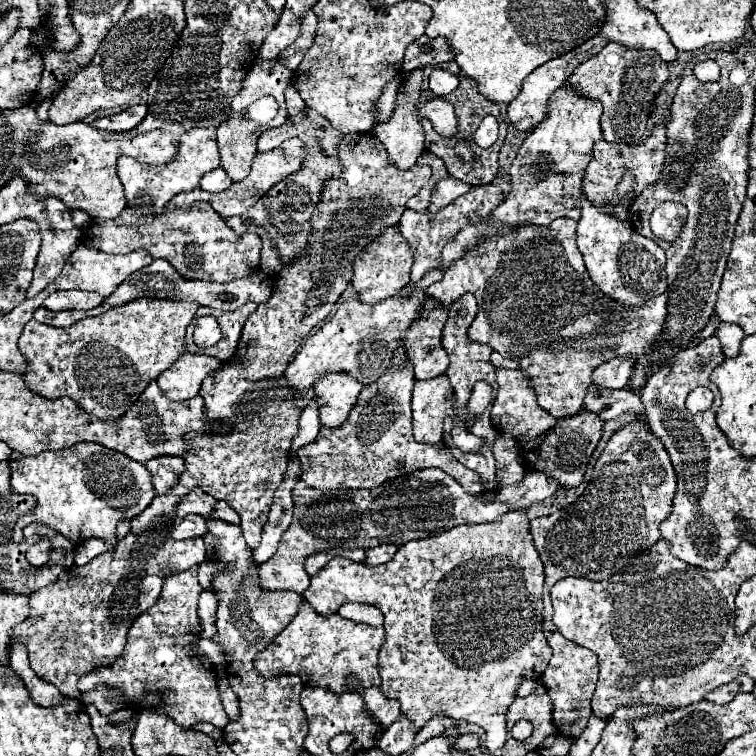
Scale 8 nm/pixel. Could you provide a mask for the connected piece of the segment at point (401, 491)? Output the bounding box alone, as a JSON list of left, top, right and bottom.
[260,469,560,593]

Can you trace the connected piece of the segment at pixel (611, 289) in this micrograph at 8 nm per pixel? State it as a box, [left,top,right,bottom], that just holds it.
[576,199,666,307]

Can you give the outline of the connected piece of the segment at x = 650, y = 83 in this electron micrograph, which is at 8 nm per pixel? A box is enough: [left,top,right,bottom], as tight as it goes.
[568,43,668,143]

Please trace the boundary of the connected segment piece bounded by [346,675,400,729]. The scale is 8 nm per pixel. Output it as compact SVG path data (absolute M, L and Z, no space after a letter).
M348 675L346 687L364 699L366 711L376 719L378 725L382 725L382 729L388 729L400 717L400 703L396 703L396 699L384 697L378 687L360 687L354 675Z

